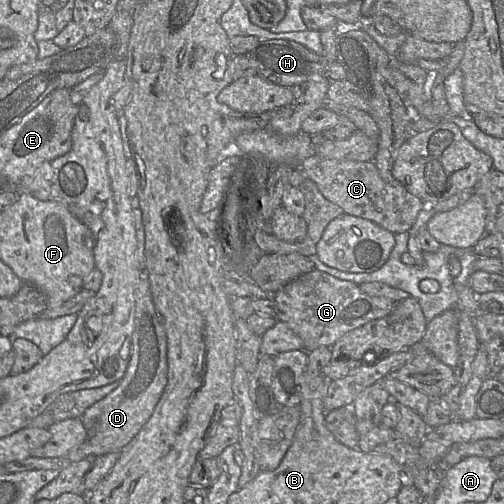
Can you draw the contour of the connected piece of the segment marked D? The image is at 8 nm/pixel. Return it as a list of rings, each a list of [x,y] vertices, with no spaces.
[[[142,278],[136,289],[135,328],[132,334],[128,367],[116,389],[88,407],[80,419],[88,438],[67,456],[71,462],[120,452],[151,417],[167,384],[167,337],[163,321],[156,311],[149,281]]]

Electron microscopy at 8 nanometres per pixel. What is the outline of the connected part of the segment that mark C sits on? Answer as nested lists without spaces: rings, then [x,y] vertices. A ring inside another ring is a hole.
[[[312,154],[301,163],[301,171],[317,185],[327,200],[338,205],[345,214],[370,220],[393,234],[408,232],[423,207],[424,202],[402,184],[386,183],[374,161],[327,159]]]

